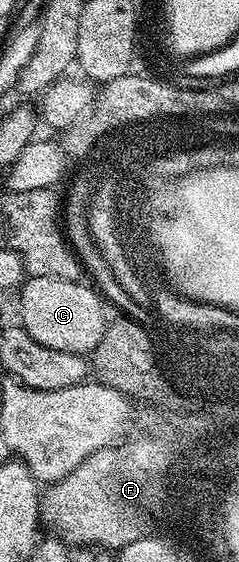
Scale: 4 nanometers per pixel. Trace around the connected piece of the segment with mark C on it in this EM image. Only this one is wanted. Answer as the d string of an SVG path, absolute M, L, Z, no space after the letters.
M49 276L28 277L18 294L18 321L25 332L45 348L90 355L109 323L108 316L103 315L103 302L98 292L90 290L83 282L49 280Z

